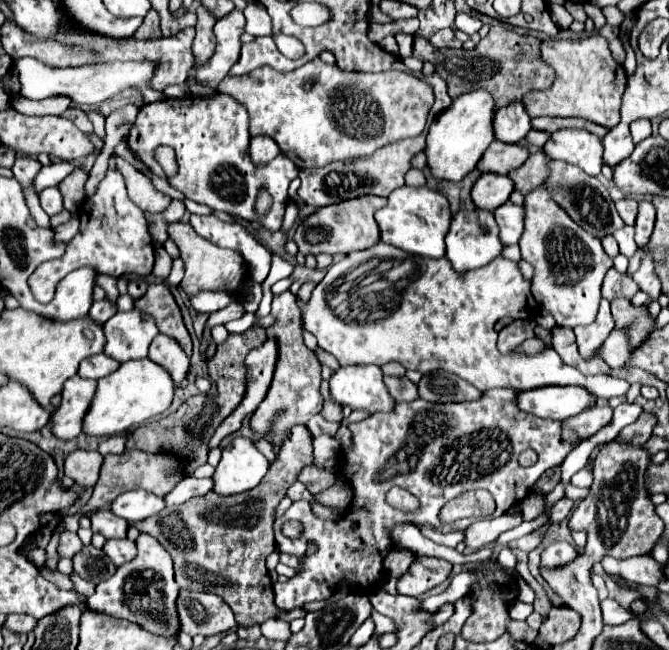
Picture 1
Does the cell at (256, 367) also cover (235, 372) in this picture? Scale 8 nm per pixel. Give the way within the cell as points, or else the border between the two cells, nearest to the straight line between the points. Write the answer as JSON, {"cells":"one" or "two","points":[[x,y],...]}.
{"cells":"two","points":[[233,412],[241,404],[246,393],[247,366],[245,361],[247,355],[253,349],[263,345],[268,338]]}

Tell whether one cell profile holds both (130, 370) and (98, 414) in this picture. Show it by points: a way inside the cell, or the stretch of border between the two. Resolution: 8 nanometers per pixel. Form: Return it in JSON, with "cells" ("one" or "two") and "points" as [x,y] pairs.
{"cells":"one","points":[[112,389]]}

